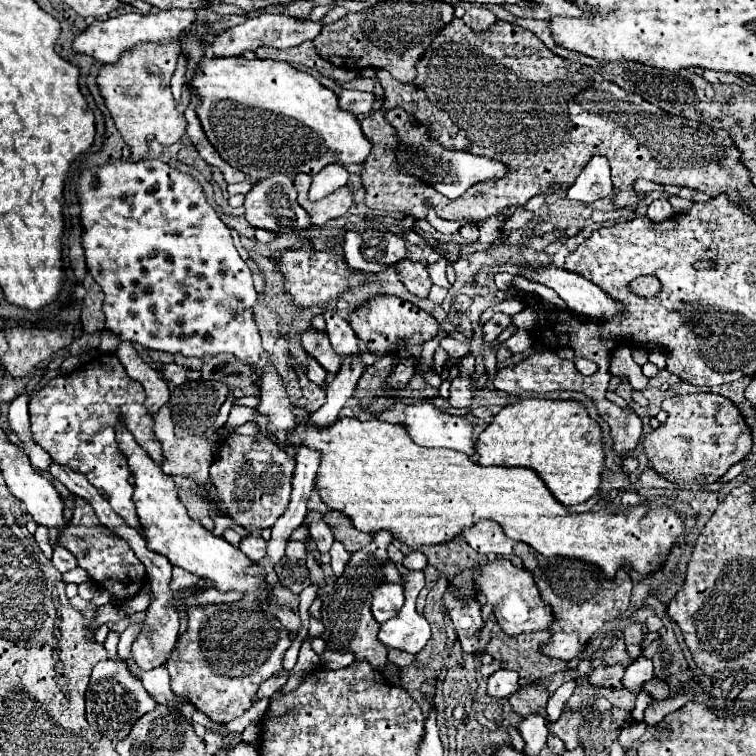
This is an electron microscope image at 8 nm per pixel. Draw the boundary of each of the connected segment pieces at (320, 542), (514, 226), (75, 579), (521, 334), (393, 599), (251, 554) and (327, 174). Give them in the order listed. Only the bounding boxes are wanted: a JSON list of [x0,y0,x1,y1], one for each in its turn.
[[309,521,333,553],[503,211,533,235],[63,567,89,583],[504,329,533,354],[373,583,403,623],[239,535,265,561],[311,165,347,201]]

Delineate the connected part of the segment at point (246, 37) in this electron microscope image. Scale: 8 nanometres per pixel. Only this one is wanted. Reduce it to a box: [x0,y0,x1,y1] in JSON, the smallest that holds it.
[211,13,323,57]

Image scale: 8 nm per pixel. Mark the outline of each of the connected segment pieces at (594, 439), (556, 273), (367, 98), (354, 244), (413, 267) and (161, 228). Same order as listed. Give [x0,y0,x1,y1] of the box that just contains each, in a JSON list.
[[475,399,603,507],[521,267,623,315],[339,89,375,115],[342,230,388,273],[395,261,431,299],[77,159,297,441]]

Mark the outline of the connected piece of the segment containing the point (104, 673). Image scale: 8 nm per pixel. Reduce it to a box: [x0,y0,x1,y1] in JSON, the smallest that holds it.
[85,659,157,739]

